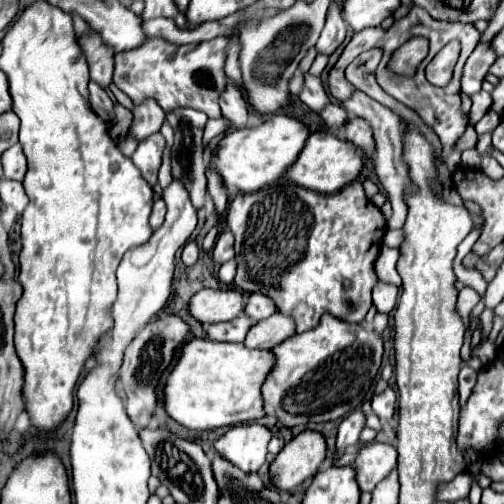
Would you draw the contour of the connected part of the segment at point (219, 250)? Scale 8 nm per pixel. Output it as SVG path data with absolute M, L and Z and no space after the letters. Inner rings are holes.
M223 228L217 242L215 242L215 246L213 246L213 260L217 264L225 264L233 256L235 256L235 252L233 252L233 236L231 236L231 232L227 228Z

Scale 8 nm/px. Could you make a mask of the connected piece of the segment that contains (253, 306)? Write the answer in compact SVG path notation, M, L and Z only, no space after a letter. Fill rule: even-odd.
M253 292L245 300L245 314L257 322L257 320L263 320L263 318L275 314L275 304L271 304L271 300L267 300L267 296Z

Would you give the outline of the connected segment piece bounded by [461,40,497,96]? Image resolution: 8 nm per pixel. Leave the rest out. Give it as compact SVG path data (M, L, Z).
M491 40L477 44L473 54L465 62L463 78L461 78L461 86L463 86L463 92L467 96L473 96L473 94L481 92L481 82L487 76L489 66L495 62L495 58L497 58L497 54L491 48Z

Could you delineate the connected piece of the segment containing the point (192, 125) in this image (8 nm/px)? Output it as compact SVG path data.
M177 108L177 110L171 110L165 114L165 122L175 132L175 144L171 150L173 176L179 176L179 180L183 180L185 188L191 192L191 202L195 204L195 208L201 208L203 206L203 194L207 188L207 178L205 178L207 164L203 160L203 128L207 122L207 114L193 110L193 108Z

